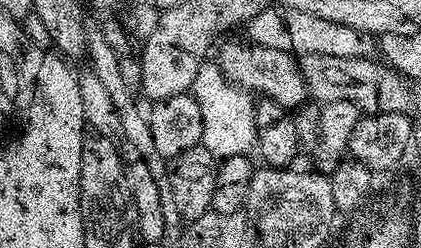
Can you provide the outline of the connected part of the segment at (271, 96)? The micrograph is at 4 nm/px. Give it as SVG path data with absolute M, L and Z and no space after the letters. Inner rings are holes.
M255 43L247 44L228 45L221 51L218 58L220 70L233 85L239 85L241 89L257 98L278 103L289 111L296 111L304 100L309 100L310 94L304 72L300 70L300 62L293 54L274 51Z

